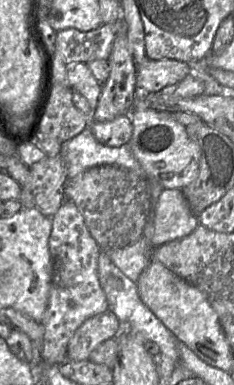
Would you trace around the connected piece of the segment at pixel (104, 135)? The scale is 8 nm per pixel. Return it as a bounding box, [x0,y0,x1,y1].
[90,115,133,147]

